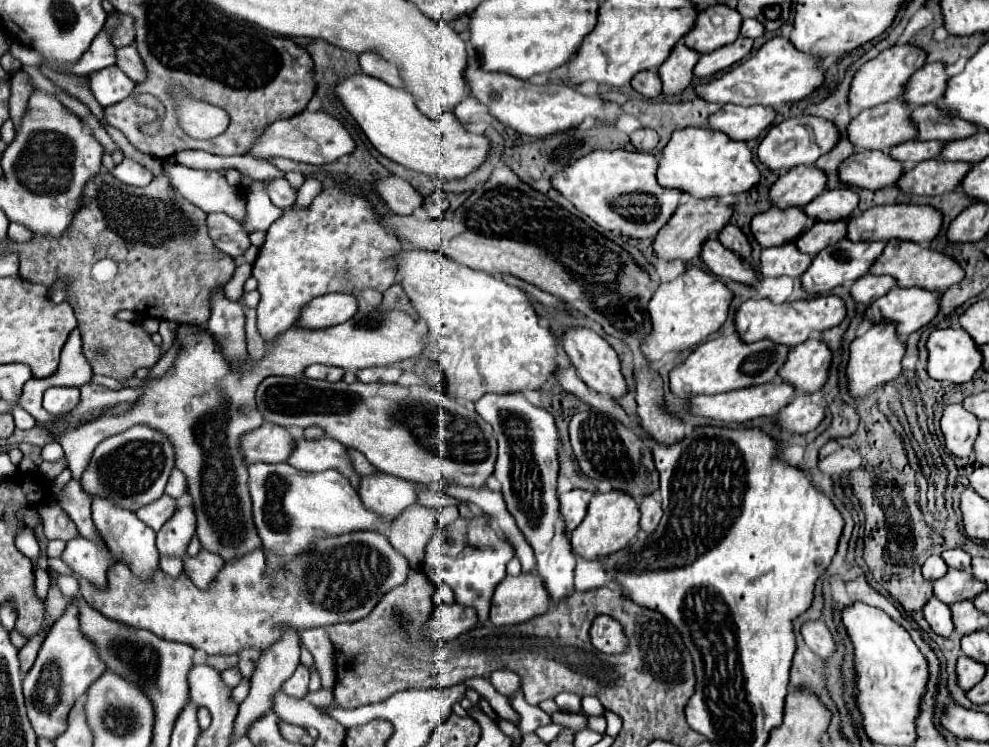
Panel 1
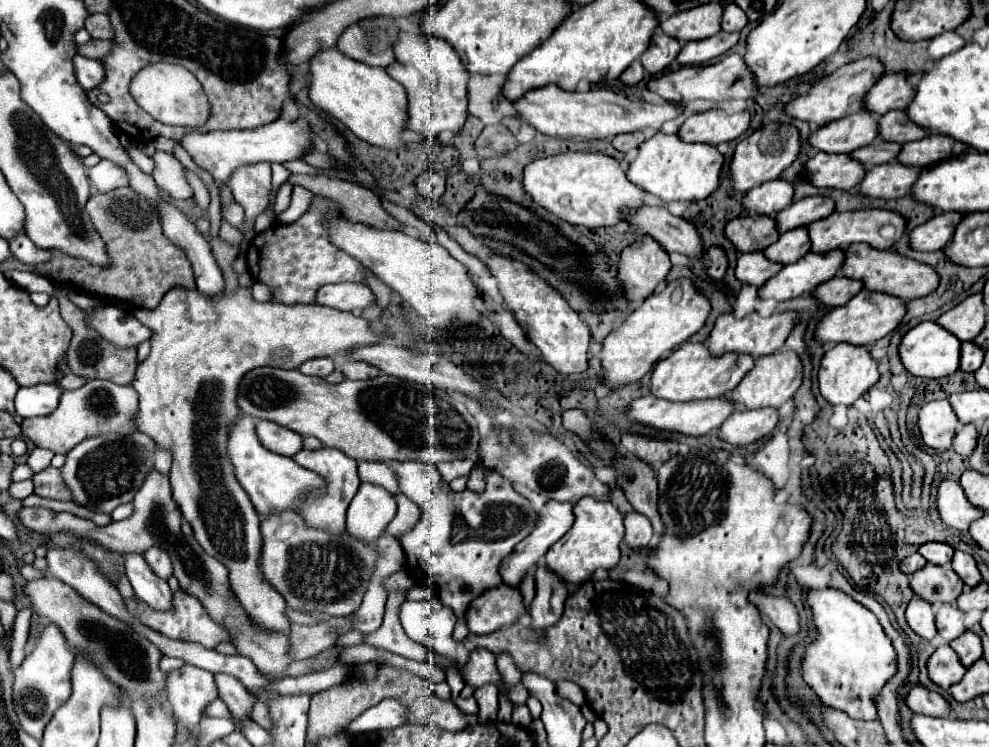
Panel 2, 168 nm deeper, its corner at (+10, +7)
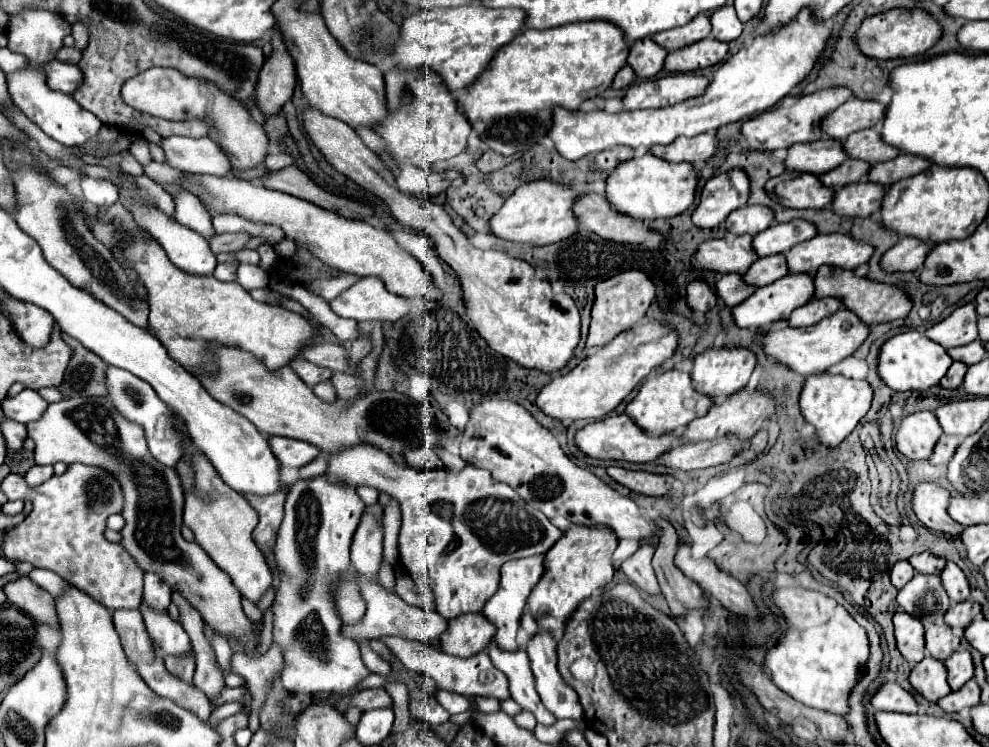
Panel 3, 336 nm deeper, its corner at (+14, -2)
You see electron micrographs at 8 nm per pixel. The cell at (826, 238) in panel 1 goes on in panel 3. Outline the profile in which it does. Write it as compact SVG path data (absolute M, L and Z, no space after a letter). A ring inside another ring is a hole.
M770 255L770 257L762 257L756 259L750 269L742 275L742 281L754 287L764 287L774 283L776 279L784 277L788 273L788 267L784 263L784 255Z

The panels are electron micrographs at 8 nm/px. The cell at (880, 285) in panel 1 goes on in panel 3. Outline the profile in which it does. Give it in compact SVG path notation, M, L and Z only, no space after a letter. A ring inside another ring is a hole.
M834 297L812 299L806 305L792 311L792 315L788 319L788 325L790 327L810 327L810 325L816 325L818 321L822 321L824 317L830 317L838 309L840 309L840 301L834 299Z

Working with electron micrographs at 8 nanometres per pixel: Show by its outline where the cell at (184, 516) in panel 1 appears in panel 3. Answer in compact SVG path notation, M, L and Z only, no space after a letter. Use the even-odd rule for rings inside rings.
M156 573L144 575L144 603L156 611L166 611L170 605L172 589Z

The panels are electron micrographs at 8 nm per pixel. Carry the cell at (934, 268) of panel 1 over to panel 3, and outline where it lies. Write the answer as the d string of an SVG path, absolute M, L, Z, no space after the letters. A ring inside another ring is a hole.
M824 265L816 273L812 273L812 281L814 281L814 297L816 299L822 299L822 297L842 299L844 307L850 309L852 313L856 313L860 317L860 321L864 321L866 325L902 319L912 309L912 303L902 289L898 289L894 285L886 285L886 283L880 285L878 281L870 281L866 277L856 277L852 271L832 269L832 267Z

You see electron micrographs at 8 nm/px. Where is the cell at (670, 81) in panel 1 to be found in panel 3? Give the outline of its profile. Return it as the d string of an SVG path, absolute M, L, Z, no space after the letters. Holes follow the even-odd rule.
M640 39L630 45L628 65L634 69L634 73L640 79L650 79L662 69L666 55L668 51L664 51L652 39Z

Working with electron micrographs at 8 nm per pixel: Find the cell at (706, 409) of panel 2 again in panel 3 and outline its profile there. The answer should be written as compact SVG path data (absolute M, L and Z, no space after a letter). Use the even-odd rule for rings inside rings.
M608 415L606 419L600 421L592 421L586 427L582 427L580 431L576 431L574 435L574 443L576 447L592 457L592 459L604 459L604 461L628 461L628 463L648 463L658 459L664 451L670 449L672 441L678 441L680 437L676 433L672 435L664 435L664 437L648 437L646 433L642 433L642 429L638 429L634 425L634 421L630 417L622 415Z

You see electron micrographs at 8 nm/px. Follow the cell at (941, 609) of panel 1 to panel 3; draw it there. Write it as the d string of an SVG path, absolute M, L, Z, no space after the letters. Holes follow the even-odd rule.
M904 611L894 613L896 647L908 663L916 665L924 659L924 625Z

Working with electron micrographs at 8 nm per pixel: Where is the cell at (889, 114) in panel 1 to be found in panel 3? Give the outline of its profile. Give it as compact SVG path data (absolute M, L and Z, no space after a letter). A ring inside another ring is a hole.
M820 139L820 141L814 141L814 143L792 145L788 149L784 165L786 165L788 171L812 173L812 175L818 173L820 175L820 173L834 169L836 165L840 165L846 159L848 159L848 155L844 153L840 141Z

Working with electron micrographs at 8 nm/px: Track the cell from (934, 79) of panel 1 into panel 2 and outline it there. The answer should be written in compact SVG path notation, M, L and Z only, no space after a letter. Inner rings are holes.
M880 76L878 82L866 94L864 108L882 116L888 110L906 110L908 102L912 102L912 96L914 96L914 86L908 82L908 76Z

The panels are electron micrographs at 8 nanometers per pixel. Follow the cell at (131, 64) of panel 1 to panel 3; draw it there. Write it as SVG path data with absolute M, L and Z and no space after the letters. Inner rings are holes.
M62 47L58 53L56 53L56 59L58 61L64 61L64 63L72 63L72 65L78 65L82 53L74 47Z

